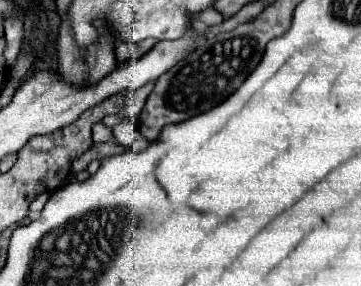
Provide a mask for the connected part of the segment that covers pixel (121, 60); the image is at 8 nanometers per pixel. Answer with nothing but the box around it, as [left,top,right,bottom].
[115,42,139,66]

